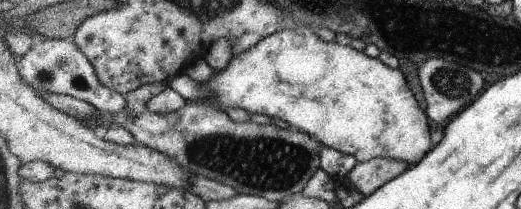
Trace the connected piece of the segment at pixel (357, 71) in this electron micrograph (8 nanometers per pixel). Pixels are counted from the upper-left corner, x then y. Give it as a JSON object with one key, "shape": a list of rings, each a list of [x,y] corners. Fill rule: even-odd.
{"shape":[[[292,25],[289,28],[285,28],[283,31],[279,31],[278,33],[272,34],[271,36],[268,36],[267,38],[264,38],[263,40],[260,40],[259,44],[256,44],[256,46],[254,46],[253,48],[250,48],[249,50],[242,52],[242,54],[240,54],[239,56],[234,57],[234,60],[231,60],[229,62],[228,66],[226,66],[226,69],[218,70],[217,75],[214,76],[214,78],[212,78],[211,81],[204,82],[204,83],[209,84],[212,88],[216,89],[220,97],[219,106],[217,107],[213,106],[215,109],[220,109],[221,111],[225,112],[226,107],[239,107],[249,113],[253,112],[254,114],[256,113],[262,114],[262,115],[265,114],[267,117],[272,116],[274,118],[280,118],[285,123],[288,123],[290,127],[296,128],[297,130],[300,130],[301,132],[304,132],[305,134],[308,134],[311,138],[317,139],[323,146],[330,147],[336,151],[343,152],[344,154],[351,154],[355,158],[356,162],[368,161],[374,158],[384,158],[384,159],[395,159],[398,161],[408,160],[408,162],[412,164],[412,162],[418,162],[418,158],[422,158],[422,156],[424,156],[424,154],[426,154],[426,152],[428,152],[428,150],[432,148],[432,142],[430,142],[430,136],[434,126],[430,123],[429,119],[427,118],[427,114],[420,109],[420,106],[417,104],[416,98],[414,98],[414,94],[412,94],[410,88],[408,87],[408,84],[405,80],[403,67],[398,69],[389,68],[388,66],[385,66],[384,64],[382,64],[382,62],[378,58],[370,58],[365,54],[364,51],[355,50],[351,45],[342,46],[340,44],[339,45],[335,44],[335,42],[332,42],[332,41],[323,42],[322,40],[320,40],[320,38],[318,38],[318,36],[316,36],[316,32],[315,33],[311,32],[308,28],[303,26],[297,27]]]}

